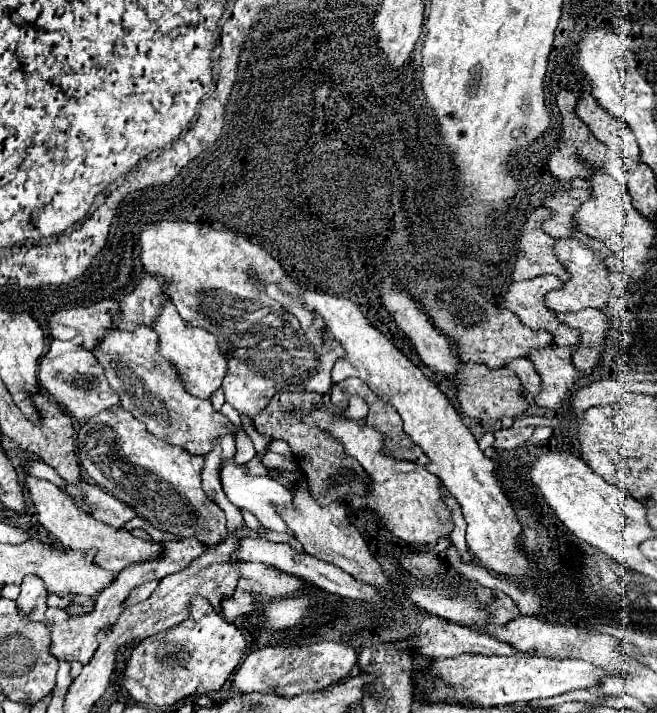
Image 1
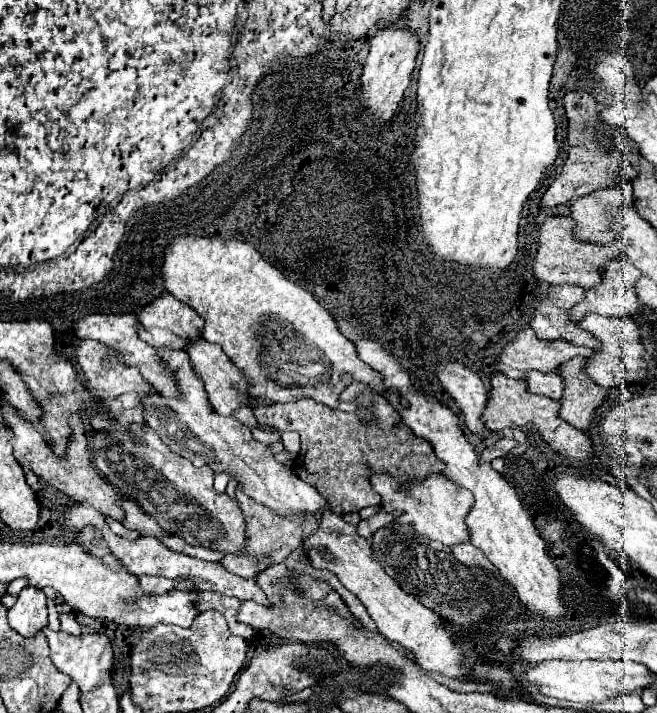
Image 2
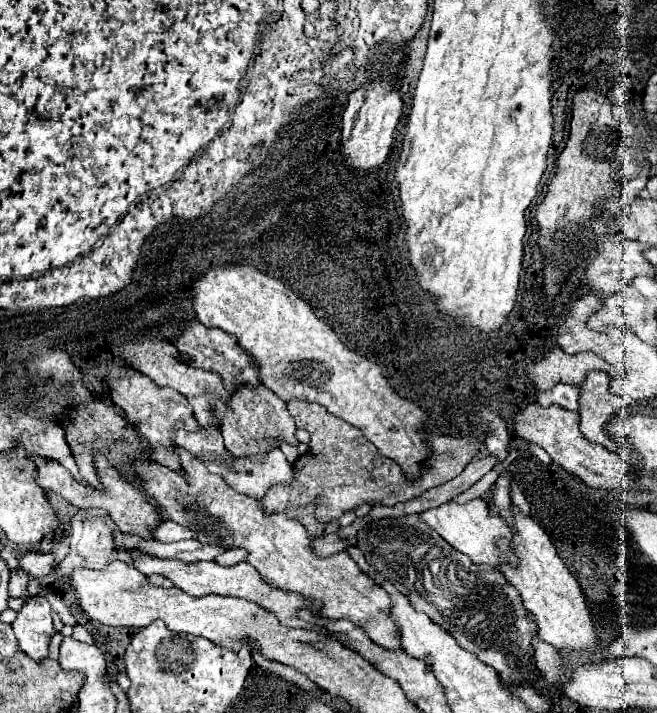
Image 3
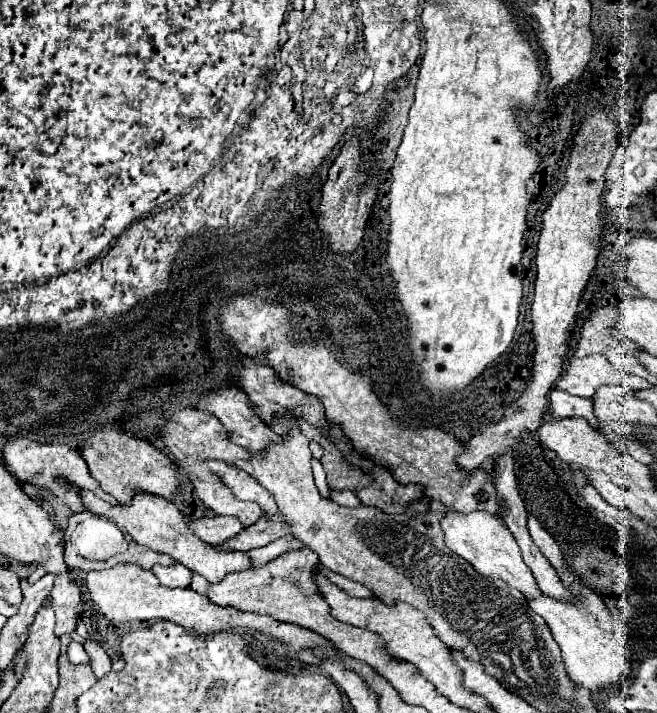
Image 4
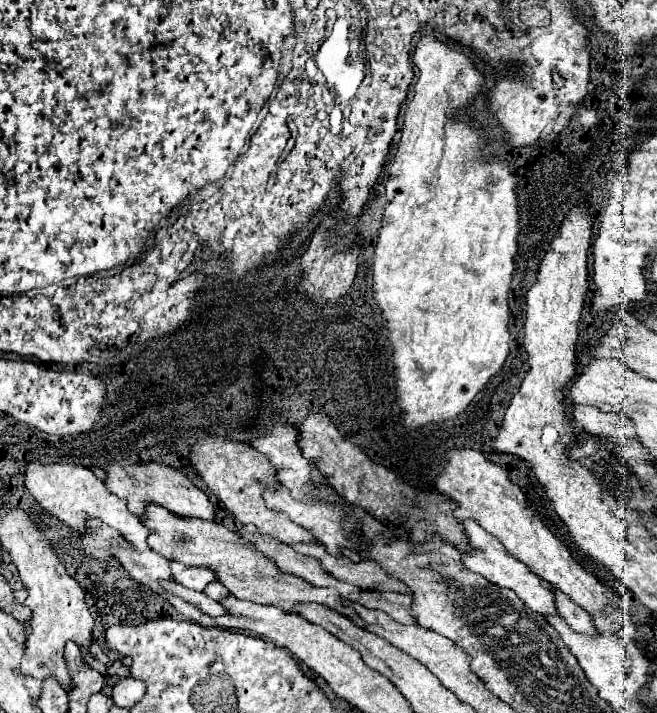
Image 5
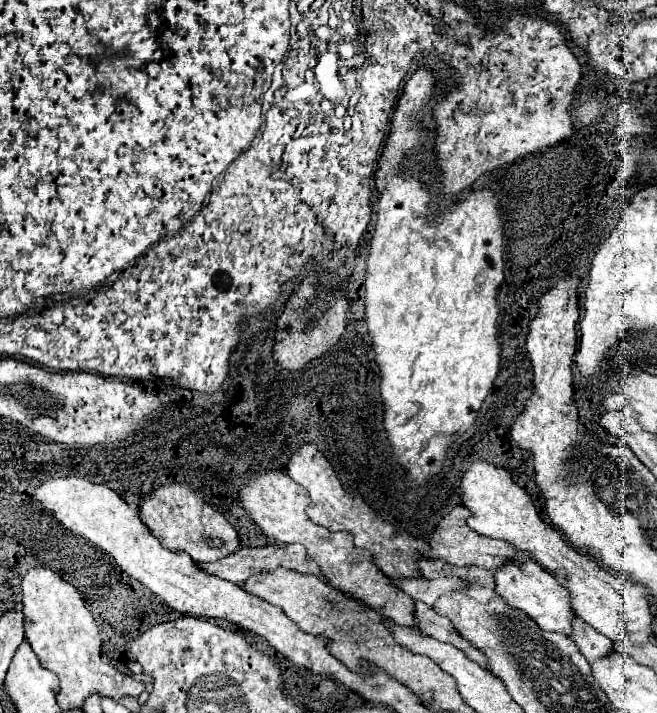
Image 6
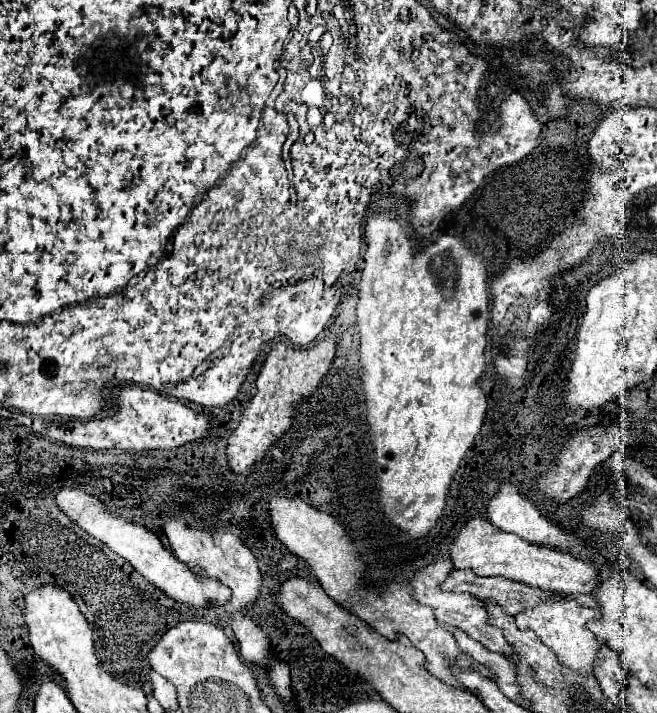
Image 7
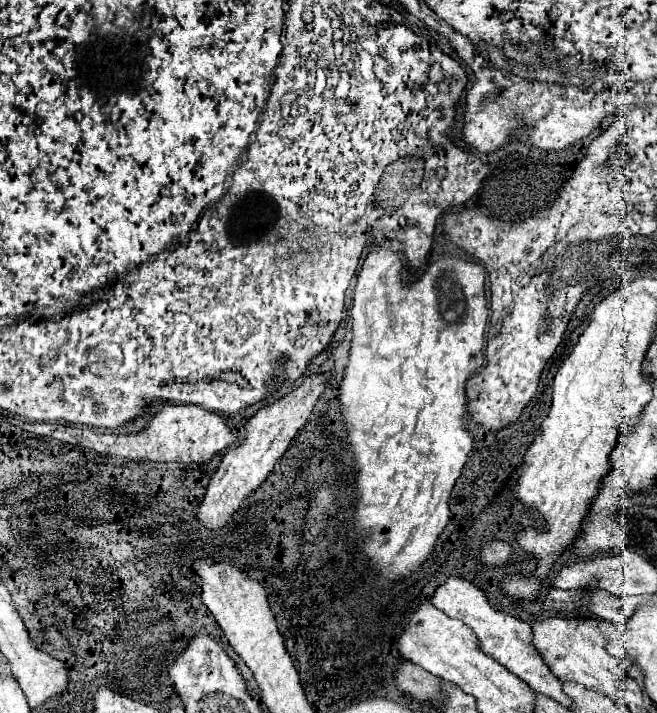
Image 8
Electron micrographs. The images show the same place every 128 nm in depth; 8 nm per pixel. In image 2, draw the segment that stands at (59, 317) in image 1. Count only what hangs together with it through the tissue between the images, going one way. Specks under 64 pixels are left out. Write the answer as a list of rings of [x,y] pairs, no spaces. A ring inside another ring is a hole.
[[[88,314],[88,316],[80,318],[80,320],[74,324],[72,336],[80,338],[80,340],[82,340],[82,338],[94,338],[94,340],[102,342],[108,350],[116,352],[116,356],[118,356],[120,360],[124,360],[126,364],[136,364],[136,368],[142,372],[144,380],[150,382],[154,388],[158,388],[162,394],[164,394],[164,392],[166,392],[166,394],[174,394],[174,388],[176,388],[176,386],[174,386],[172,374],[170,374],[166,368],[160,366],[158,356],[156,356],[156,350],[154,350],[150,344],[146,344],[146,342],[142,342],[142,340],[138,338],[136,326],[138,326],[138,324],[136,324],[134,314]]]

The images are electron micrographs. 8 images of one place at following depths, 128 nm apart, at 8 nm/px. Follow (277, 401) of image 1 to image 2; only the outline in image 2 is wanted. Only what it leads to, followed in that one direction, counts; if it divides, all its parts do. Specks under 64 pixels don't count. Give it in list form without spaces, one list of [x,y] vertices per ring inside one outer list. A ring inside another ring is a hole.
[[[384,396],[376,400],[376,424],[360,424],[354,412],[342,412],[328,408],[312,398],[302,398],[286,404],[268,404],[254,408],[258,424],[274,426],[276,430],[296,430],[300,435],[301,449],[294,461],[299,478],[312,484],[332,506],[336,514],[358,512],[364,506],[380,504],[380,496],[370,488],[372,472],[388,472],[402,478],[402,484],[410,484],[416,478],[424,478],[432,472],[440,474],[444,464],[434,456],[432,446],[416,438],[408,426],[404,426],[400,414],[388,404]]]

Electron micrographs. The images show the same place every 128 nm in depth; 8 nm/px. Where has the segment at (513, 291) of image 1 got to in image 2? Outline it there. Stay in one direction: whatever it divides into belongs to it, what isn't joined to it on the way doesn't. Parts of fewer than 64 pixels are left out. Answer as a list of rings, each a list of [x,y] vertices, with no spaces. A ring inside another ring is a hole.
[[[556,284],[556,286],[540,286],[538,302],[530,316],[530,328],[538,338],[558,340],[564,338],[574,346],[588,346],[592,350],[600,348],[600,342],[590,334],[580,330],[568,318],[568,310],[572,304],[580,302],[584,296],[584,288],[574,284]]]

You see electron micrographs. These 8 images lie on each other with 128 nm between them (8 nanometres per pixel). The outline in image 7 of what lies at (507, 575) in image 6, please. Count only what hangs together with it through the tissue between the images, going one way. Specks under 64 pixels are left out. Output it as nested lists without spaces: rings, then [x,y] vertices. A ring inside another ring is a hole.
[[[550,592],[548,600],[540,600],[538,606],[526,608],[524,612],[518,612],[514,618],[516,618],[518,628],[534,630],[540,636],[540,640],[550,650],[556,652],[558,660],[564,666],[574,668],[580,674],[588,674],[588,672],[592,672],[592,662],[596,658],[598,640],[588,630],[586,622],[596,620],[596,616],[600,618],[600,612],[596,612],[594,608],[584,608],[582,604],[576,604],[576,600],[572,600],[572,598],[564,598],[564,594],[560,594],[560,592]]]

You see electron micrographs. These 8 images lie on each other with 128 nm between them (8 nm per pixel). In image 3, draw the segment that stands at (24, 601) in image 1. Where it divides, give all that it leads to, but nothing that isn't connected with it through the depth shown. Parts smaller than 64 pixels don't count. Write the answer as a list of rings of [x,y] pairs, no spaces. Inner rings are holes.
[[[44,596],[26,598],[26,604],[18,610],[12,630],[18,638],[18,646],[34,660],[48,656],[48,642],[56,634],[50,616],[50,602]]]

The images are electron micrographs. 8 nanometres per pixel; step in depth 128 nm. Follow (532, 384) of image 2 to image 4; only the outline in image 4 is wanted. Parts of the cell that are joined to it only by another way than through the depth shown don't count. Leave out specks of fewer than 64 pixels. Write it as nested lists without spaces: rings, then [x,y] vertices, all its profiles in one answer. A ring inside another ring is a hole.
[[[554,388],[550,392],[550,414],[554,416],[580,416],[586,418],[592,428],[598,426],[596,416],[592,412],[592,400],[582,398],[582,396],[568,396],[566,392],[560,392]]]

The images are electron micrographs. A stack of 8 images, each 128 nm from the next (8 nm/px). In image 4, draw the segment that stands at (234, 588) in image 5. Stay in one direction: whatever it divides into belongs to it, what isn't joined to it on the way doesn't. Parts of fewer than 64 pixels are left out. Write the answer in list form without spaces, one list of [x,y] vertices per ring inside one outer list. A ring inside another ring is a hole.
[[[80,492],[80,500],[86,510],[108,516],[114,522],[118,522],[120,528],[124,532],[128,532],[138,544],[170,554],[174,560],[178,560],[186,568],[198,572],[208,582],[220,582],[230,572],[240,572],[240,570],[250,568],[250,558],[244,552],[220,552],[212,544],[198,540],[186,526],[188,518],[176,508],[176,504],[172,504],[170,500],[164,500],[162,496],[152,496],[150,492],[136,492],[136,496],[132,498],[130,504],[112,506],[112,504],[100,500],[98,496],[94,496],[92,492]]]

